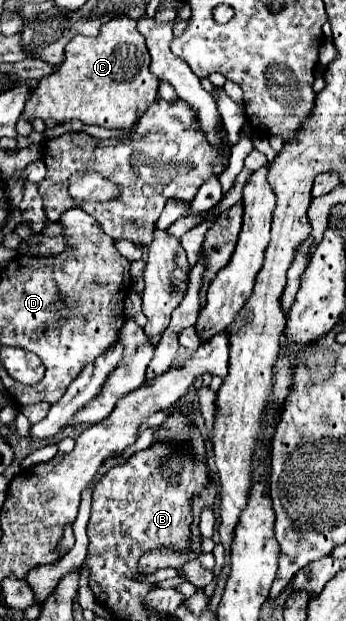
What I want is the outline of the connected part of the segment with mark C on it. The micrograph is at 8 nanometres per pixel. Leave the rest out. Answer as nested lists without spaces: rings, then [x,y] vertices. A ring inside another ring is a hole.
[[[120,16],[100,28],[96,38],[76,36],[66,44],[64,64],[42,78],[32,90],[23,114],[16,125],[20,136],[28,136],[34,128],[28,118],[54,118],[64,122],[76,118],[84,124],[104,128],[130,128],[158,94],[158,78],[148,70],[150,54],[144,36],[136,30],[136,20]]]

